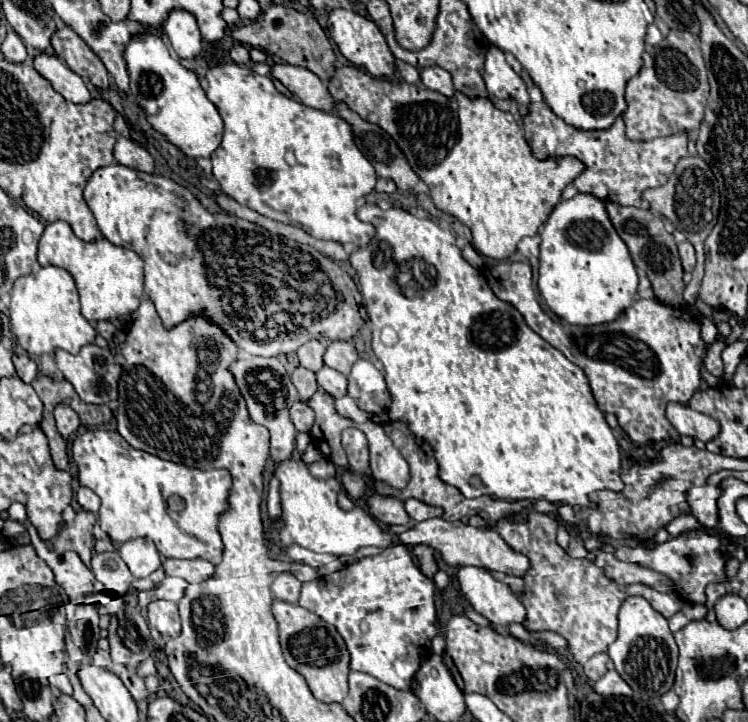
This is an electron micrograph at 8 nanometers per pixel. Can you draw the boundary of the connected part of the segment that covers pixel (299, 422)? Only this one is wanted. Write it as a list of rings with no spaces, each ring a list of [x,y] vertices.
[[[296,400],[294,406],[290,408],[290,416],[292,416],[292,422],[298,432],[310,434],[312,424],[314,424],[314,410],[308,404],[304,404],[302,400]]]

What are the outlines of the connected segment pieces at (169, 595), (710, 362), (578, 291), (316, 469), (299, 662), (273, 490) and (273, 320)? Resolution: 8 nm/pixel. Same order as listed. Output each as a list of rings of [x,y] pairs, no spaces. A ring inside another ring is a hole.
[[[166,578],[168,582],[164,582],[164,584],[160,584],[158,588],[156,588],[156,598],[166,598],[166,600],[178,600],[180,596],[182,596],[182,590],[186,588],[186,582],[182,580],[180,582],[180,588],[178,588],[178,578]]]
[[[720,334],[720,338],[708,346],[706,356],[704,356],[704,366],[706,366],[706,370],[708,370],[710,374],[718,376],[718,378],[720,378],[722,372],[724,372],[724,364],[722,364],[722,358],[720,358],[720,354],[722,354],[724,348],[726,348],[726,338]]]
[[[588,194],[560,202],[544,224],[540,234],[538,290],[544,304],[560,320],[572,326],[612,322],[636,300],[636,268],[626,244],[612,244],[612,230],[614,226],[608,218],[604,202]],[[600,244],[612,244],[612,256],[610,252],[604,254]]]
[[[320,460],[320,462],[312,464],[312,474],[316,478],[332,478],[336,474],[336,468],[330,460]]]
[[[282,600],[272,602],[272,614],[280,628],[280,644],[286,662],[306,678],[306,684],[314,698],[320,702],[342,702],[348,694],[348,672],[350,672],[350,656],[342,636],[332,628],[332,624],[324,622],[314,612],[298,604],[288,604]]]
[[[278,480],[270,482],[270,492],[268,492],[268,512],[276,522],[280,524],[280,494],[278,494]]]
[[[120,164],[96,170],[84,188],[84,200],[104,238],[116,246],[134,250],[144,260],[144,294],[154,302],[164,328],[170,330],[192,316],[204,316],[210,322],[220,324],[240,352],[280,356],[296,352],[308,336],[328,342],[352,340],[368,320],[354,280],[328,256],[294,240],[286,240],[284,250],[284,242],[278,234],[226,212],[208,214],[208,224],[188,224],[188,220],[180,220],[180,216],[176,216],[176,208],[168,204],[172,196],[184,196],[184,186],[162,176],[120,168]]]

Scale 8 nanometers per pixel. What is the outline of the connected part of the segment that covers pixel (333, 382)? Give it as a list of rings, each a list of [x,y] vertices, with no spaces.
[[[322,366],[318,372],[316,372],[316,380],[318,384],[332,396],[332,398],[342,398],[346,396],[346,376],[340,374],[338,370],[334,368],[328,368],[328,366]]]

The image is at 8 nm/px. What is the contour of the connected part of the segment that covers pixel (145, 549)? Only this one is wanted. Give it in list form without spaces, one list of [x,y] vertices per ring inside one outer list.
[[[136,538],[120,546],[120,558],[126,562],[134,578],[146,578],[162,566],[162,558],[148,538]]]

